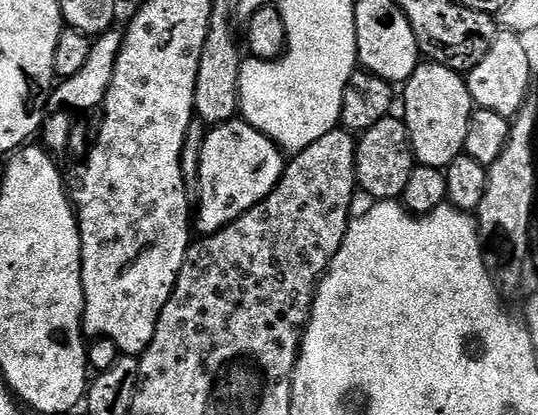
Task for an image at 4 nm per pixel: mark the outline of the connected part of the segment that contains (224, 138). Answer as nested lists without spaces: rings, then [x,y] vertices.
[[[234,119],[225,125],[214,125],[208,130],[205,142],[201,145],[201,154],[197,157],[197,193],[201,196],[201,206],[195,209],[195,229],[198,234],[212,235],[223,226],[239,220],[247,211],[251,211],[260,201],[265,201],[271,191],[281,181],[287,164],[281,158],[274,141],[268,134],[251,127],[244,119]]]

